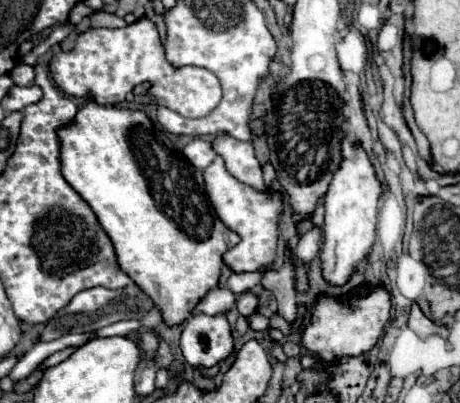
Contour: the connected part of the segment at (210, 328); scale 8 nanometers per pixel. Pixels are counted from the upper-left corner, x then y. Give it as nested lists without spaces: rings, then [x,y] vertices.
[[[227,314],[189,316],[181,332],[179,348],[185,362],[193,368],[211,368],[227,360],[235,350]]]

